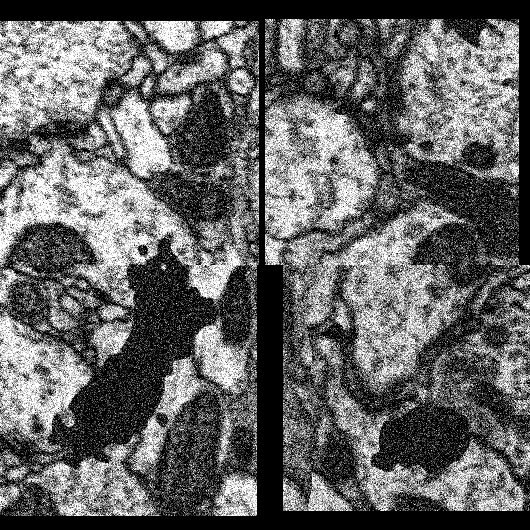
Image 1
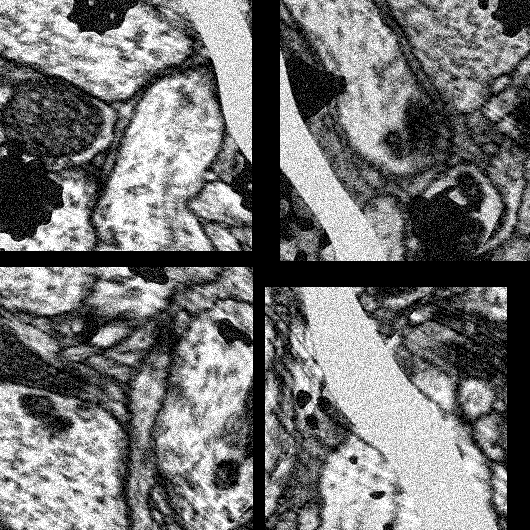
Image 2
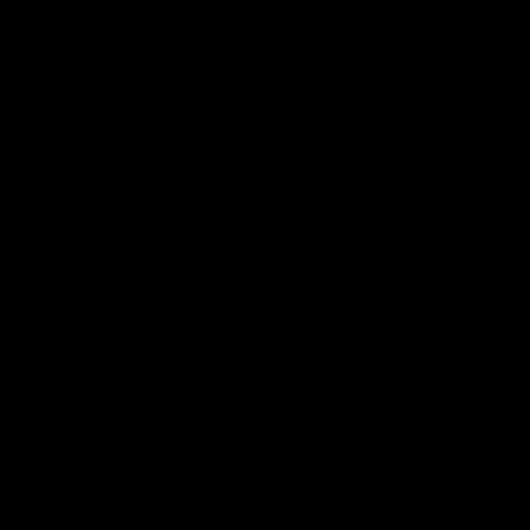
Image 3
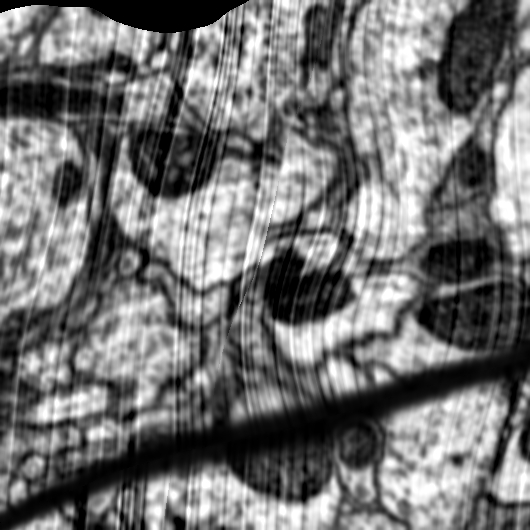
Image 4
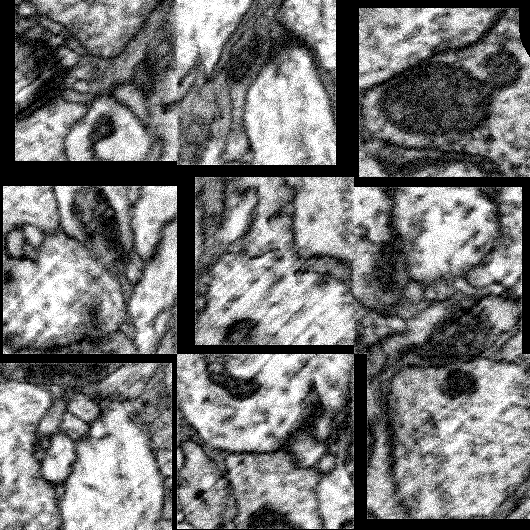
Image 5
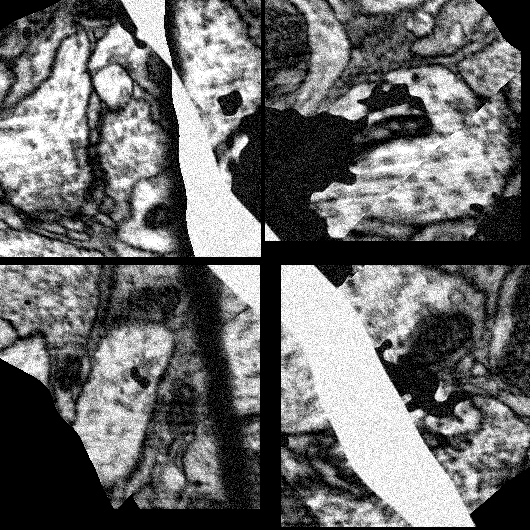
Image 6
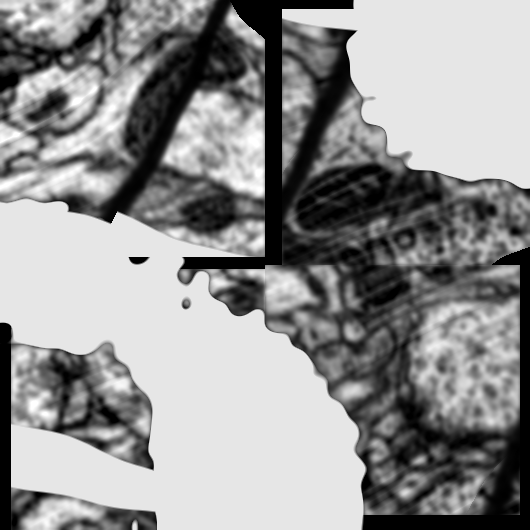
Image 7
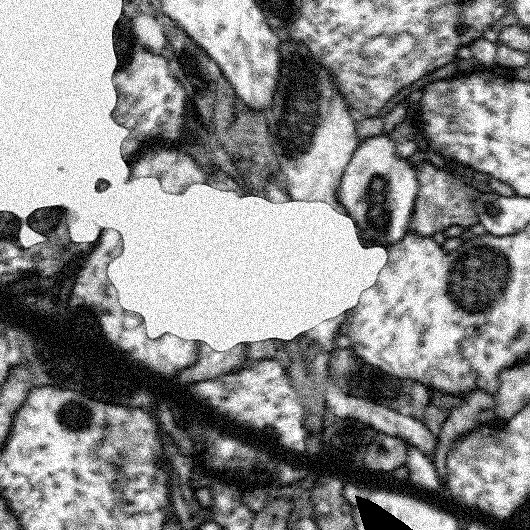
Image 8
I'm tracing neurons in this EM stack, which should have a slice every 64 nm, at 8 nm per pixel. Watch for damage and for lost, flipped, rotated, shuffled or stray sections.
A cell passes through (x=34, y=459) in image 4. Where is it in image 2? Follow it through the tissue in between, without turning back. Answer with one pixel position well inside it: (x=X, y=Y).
(x=309, y=515)

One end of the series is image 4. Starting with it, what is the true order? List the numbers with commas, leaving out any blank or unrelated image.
4, 1, 7, 8, 6, 5, 2

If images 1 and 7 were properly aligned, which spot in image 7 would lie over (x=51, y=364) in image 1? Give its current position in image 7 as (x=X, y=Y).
(x=29, y=22)

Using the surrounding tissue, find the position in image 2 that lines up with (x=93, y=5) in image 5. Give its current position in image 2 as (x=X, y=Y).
(x=469, y=56)

